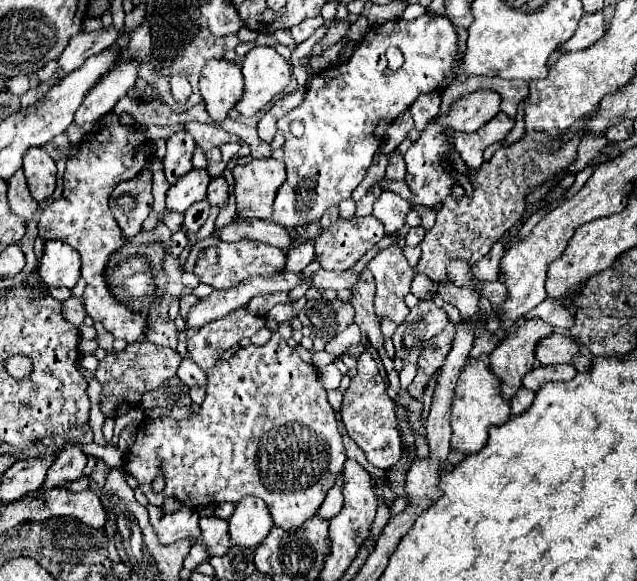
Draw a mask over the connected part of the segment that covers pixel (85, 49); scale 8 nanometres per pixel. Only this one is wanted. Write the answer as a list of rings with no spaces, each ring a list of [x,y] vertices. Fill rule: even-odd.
[[[101,28],[97,32],[79,32],[77,36],[73,36],[63,54],[59,56],[59,76],[67,76],[69,72],[83,66],[89,56],[107,50],[117,40],[117,36],[119,34],[113,28]]]

